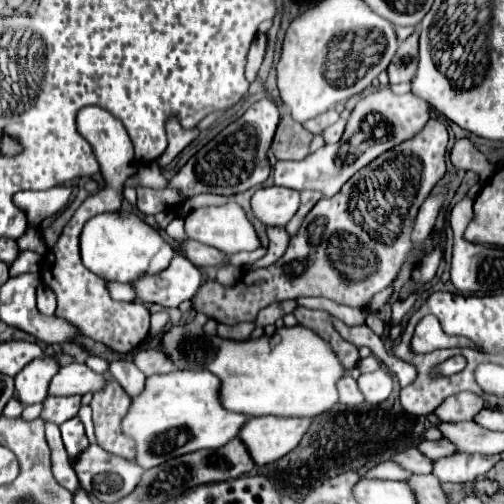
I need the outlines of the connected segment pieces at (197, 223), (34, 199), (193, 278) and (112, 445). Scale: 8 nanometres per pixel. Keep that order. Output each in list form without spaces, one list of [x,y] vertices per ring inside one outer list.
[[[228,201],[224,205],[198,207],[198,209],[190,211],[184,219],[184,231],[190,239],[216,247],[218,251],[222,251],[228,257],[234,253],[240,253],[240,251],[254,251],[260,247],[260,241],[258,241],[258,235],[256,235],[252,223],[248,221],[244,209],[236,201]]]
[[[54,187],[46,191],[18,191],[14,195],[14,205],[24,211],[28,225],[36,227],[42,221],[54,217],[64,209],[70,199],[68,187]]]
[[[174,255],[174,261],[170,261],[164,273],[158,273],[158,277],[142,277],[142,281],[134,281],[132,289],[136,291],[136,297],[144,303],[178,307],[182,301],[192,299],[200,283],[200,269],[192,265],[186,257]]]
[[[110,373],[110,385],[106,385],[102,393],[94,393],[90,405],[96,429],[96,443],[112,455],[124,457],[128,461],[134,459],[134,443],[120,431],[120,421],[130,407],[130,397],[118,385],[118,381],[114,381],[112,373]]]

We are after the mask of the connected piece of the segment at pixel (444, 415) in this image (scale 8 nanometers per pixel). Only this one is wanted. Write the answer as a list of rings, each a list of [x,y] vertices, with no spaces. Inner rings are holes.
[[[458,393],[454,397],[446,397],[438,409],[434,409],[434,415],[440,421],[472,421],[474,415],[484,407],[484,401],[474,393]]]

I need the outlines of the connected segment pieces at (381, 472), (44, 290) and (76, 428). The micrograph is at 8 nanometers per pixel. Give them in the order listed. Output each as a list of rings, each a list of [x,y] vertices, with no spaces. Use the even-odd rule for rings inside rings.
[[[384,461],[384,463],[378,463],[376,467],[368,469],[368,473],[364,477],[368,477],[368,479],[408,479],[410,473],[404,471],[402,467],[398,467],[396,463]]]
[[[40,285],[40,287],[36,289],[36,305],[38,305],[40,313],[54,315],[56,297],[54,297],[54,291],[52,291],[48,285]]]
[[[72,417],[70,421],[66,421],[60,427],[60,431],[62,431],[62,441],[66,445],[66,451],[68,451],[68,457],[70,457],[70,463],[72,463],[88,447],[88,437],[84,433],[84,425],[78,417]]]

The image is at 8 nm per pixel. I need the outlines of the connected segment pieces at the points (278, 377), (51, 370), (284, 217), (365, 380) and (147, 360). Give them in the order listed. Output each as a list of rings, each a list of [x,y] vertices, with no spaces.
[[[204,315],[190,323],[170,325],[160,335],[160,349],[178,369],[208,369],[222,381],[222,405],[230,411],[278,417],[316,417],[338,403],[336,381],[344,367],[330,345],[304,325],[280,327],[276,333],[234,341],[204,333]]]
[[[46,355],[46,361],[32,361],[16,375],[16,393],[24,405],[40,403],[48,397],[48,385],[58,373],[60,363],[56,357]]]
[[[262,187],[252,195],[250,207],[256,219],[264,225],[284,227],[292,215],[298,211],[300,193],[288,187]]]
[[[384,369],[366,373],[358,377],[358,389],[362,389],[362,395],[368,403],[382,403],[392,393],[392,377],[384,373]]]
[[[142,349],[134,353],[134,363],[144,375],[154,375],[154,373],[170,373],[176,367],[172,361],[160,353],[160,349]]]

